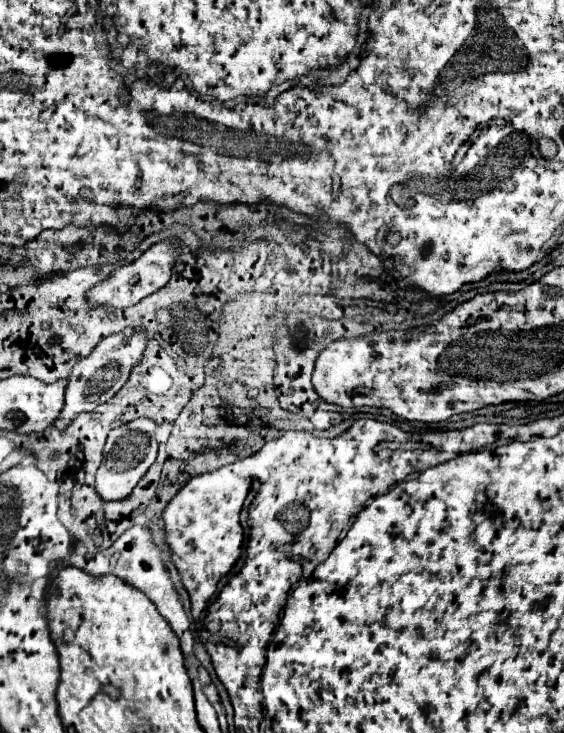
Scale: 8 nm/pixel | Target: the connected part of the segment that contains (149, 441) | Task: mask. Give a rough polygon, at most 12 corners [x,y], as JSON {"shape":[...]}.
{"shape":[[152,418],[108,434],[96,472],[104,500],[124,500],[158,452]]}

